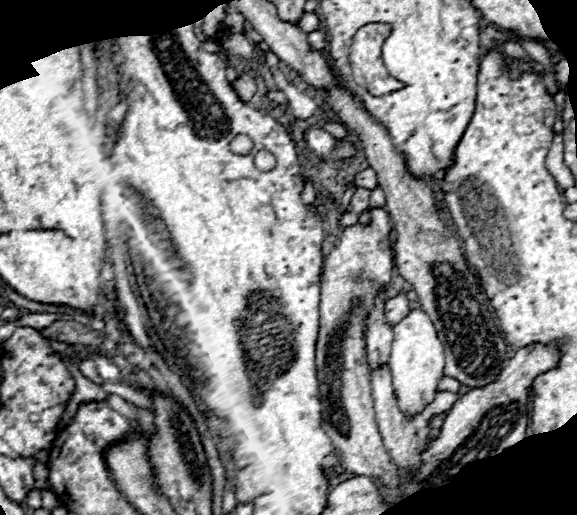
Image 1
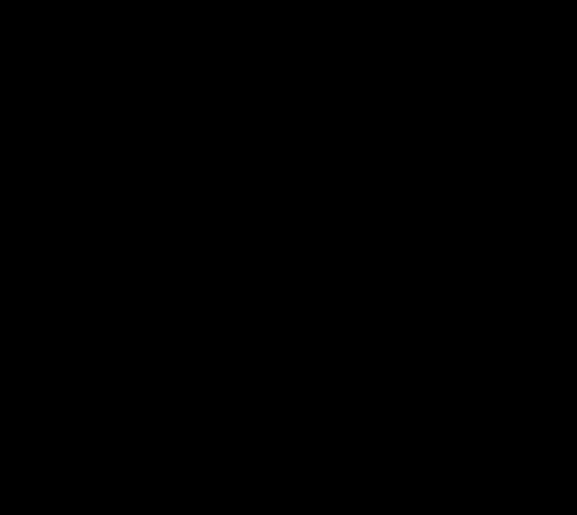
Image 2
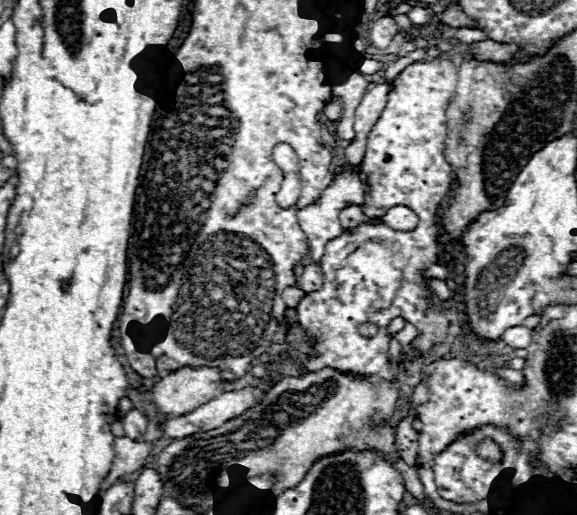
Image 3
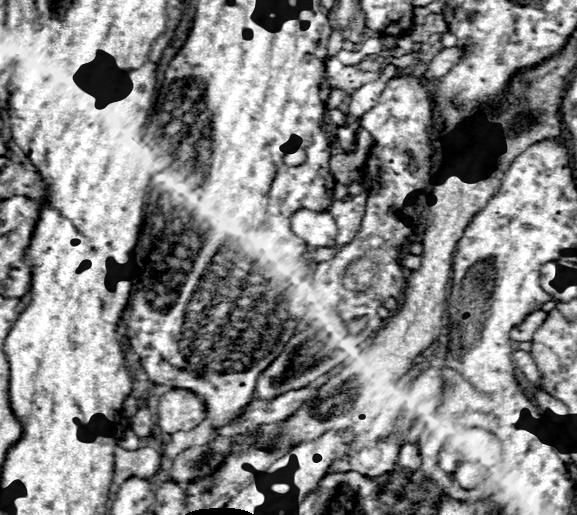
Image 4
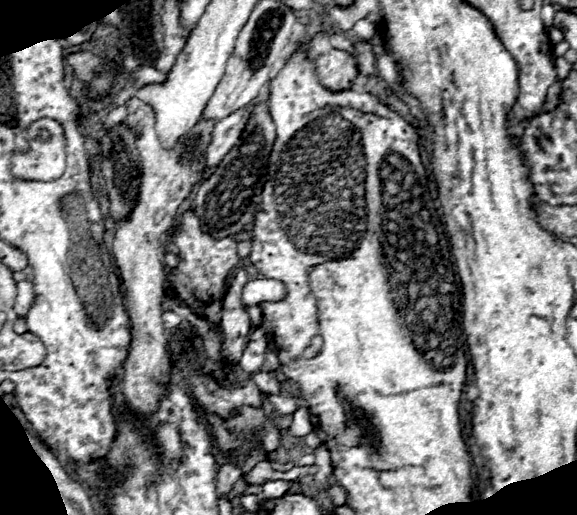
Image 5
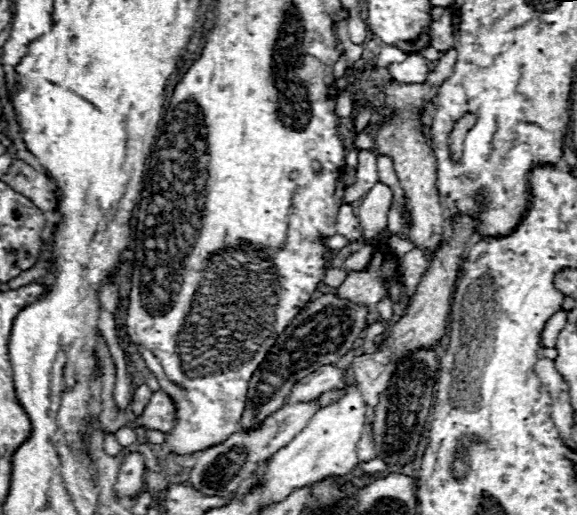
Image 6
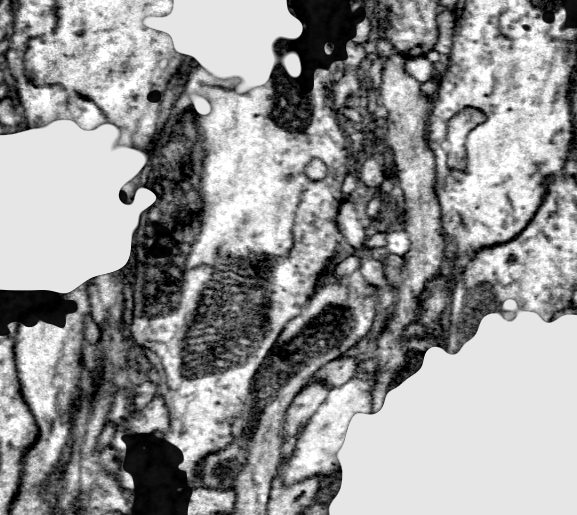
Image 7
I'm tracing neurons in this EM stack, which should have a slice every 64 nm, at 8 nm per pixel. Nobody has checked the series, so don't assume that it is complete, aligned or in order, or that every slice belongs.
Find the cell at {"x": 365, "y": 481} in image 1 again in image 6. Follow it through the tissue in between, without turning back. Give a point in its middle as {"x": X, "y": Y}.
{"x": 184, "y": 506}

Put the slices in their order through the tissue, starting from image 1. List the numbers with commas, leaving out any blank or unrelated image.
1, 7, 6, 5, 4, 3

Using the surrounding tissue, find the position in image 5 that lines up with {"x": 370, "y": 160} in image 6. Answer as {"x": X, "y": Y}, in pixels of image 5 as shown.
{"x": 255, "y": 380}

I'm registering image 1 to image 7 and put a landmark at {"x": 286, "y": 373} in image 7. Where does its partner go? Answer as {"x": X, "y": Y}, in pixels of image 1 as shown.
{"x": 342, "y": 351}

